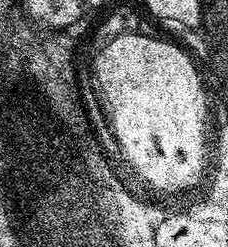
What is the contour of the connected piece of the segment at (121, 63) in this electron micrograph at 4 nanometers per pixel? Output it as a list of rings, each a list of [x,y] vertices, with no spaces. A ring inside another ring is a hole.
[[[126,35],[121,41],[110,43],[109,51],[100,52],[100,62],[97,67],[100,68],[99,75],[94,77],[95,90],[99,96],[100,104],[103,106],[104,115],[107,123],[110,124],[120,148],[120,156],[128,165],[145,181],[148,185],[153,185],[156,189],[161,189],[164,193],[176,193],[179,189],[188,189],[191,185],[196,185],[200,181],[200,176],[204,173],[204,141],[206,135],[200,126],[200,119],[210,115],[210,102],[205,98],[198,97],[198,79],[201,73],[192,72],[193,56],[188,49],[181,47],[175,40],[165,39],[163,36],[156,35],[153,39],[144,41],[142,39],[133,39],[131,35]]]

